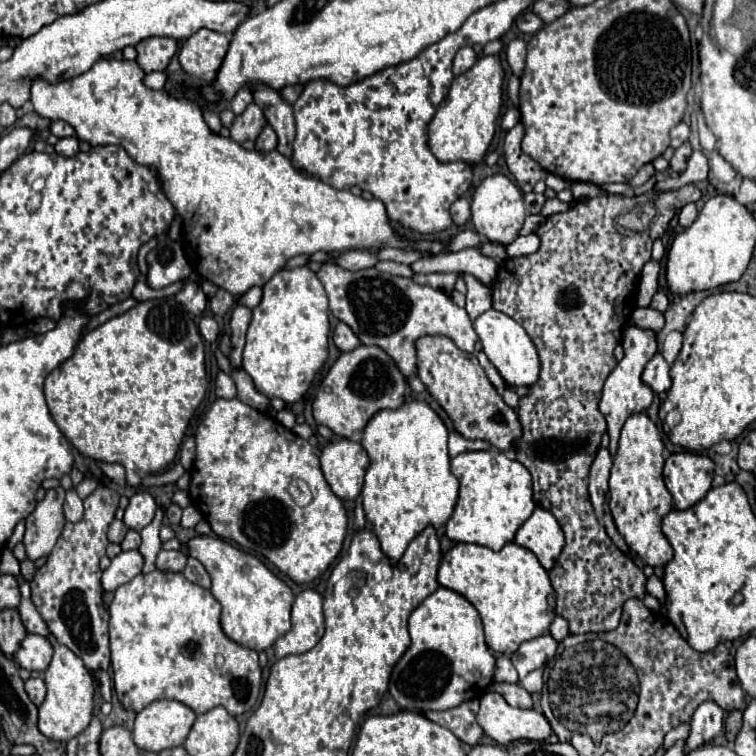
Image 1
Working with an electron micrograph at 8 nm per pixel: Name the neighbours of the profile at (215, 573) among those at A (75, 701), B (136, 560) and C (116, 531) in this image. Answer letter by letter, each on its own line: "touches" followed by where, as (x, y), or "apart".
A: apart
B: apart
C: apart

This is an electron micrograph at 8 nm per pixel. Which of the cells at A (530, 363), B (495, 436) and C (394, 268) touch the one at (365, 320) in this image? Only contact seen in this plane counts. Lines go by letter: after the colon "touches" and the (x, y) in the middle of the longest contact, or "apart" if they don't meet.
A: touches (474, 330)
B: touches (437, 335)
C: touches (392, 274)

